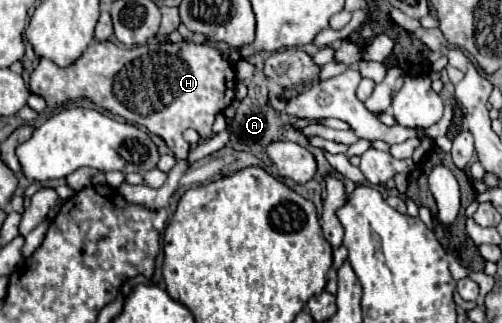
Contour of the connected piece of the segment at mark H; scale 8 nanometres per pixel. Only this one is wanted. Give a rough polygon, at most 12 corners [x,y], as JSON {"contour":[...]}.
{"contour":[[96,42],[42,58],[30,90],[80,98],[160,136],[212,136],[236,72],[218,46]]}

